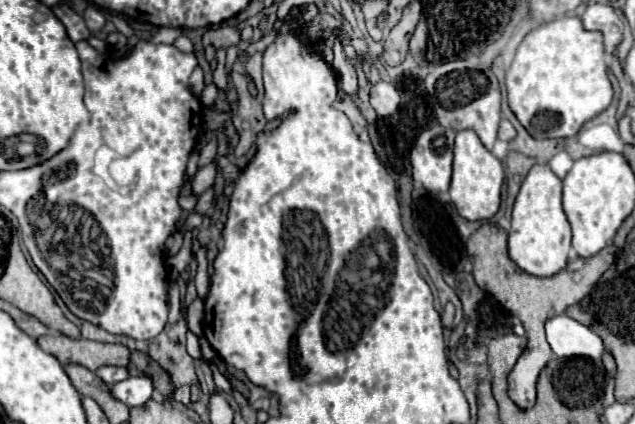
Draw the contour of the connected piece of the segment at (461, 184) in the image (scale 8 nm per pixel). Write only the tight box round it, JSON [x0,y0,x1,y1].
[451,130,505,222]

